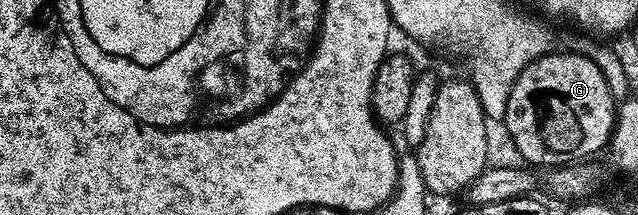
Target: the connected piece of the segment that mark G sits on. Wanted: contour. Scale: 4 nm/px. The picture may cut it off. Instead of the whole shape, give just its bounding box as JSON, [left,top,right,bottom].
[503,50,619,170]

